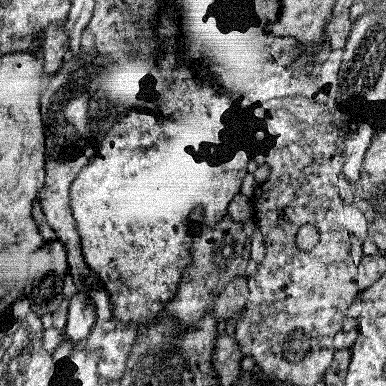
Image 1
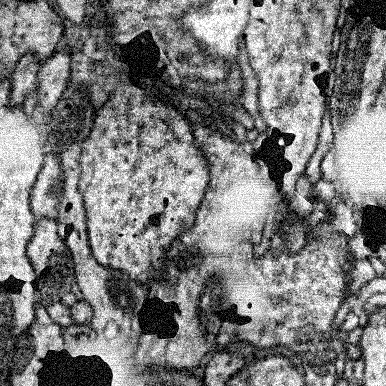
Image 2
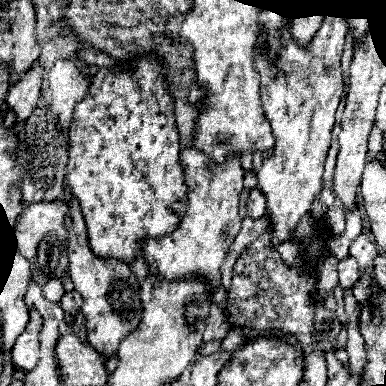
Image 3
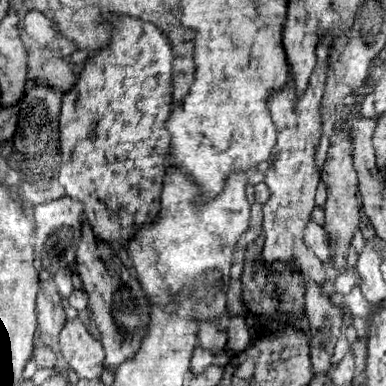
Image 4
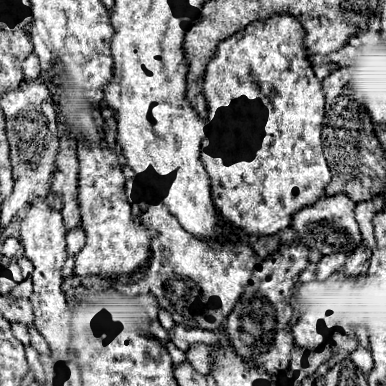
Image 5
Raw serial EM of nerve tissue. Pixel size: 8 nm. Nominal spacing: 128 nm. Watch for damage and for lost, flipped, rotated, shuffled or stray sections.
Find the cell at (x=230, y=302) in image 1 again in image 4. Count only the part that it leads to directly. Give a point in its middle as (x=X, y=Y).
(x=211, y=339)

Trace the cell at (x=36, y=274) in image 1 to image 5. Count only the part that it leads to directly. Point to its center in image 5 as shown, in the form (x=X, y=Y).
(x=329, y=227)

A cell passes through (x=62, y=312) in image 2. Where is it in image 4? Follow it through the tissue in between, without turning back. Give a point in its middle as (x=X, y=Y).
(x=64, y=281)

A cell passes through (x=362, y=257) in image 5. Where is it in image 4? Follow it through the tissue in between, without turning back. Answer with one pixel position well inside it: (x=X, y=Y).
(x=51, y=314)

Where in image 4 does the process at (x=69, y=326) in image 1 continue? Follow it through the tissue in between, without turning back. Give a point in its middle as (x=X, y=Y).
(x=79, y=300)

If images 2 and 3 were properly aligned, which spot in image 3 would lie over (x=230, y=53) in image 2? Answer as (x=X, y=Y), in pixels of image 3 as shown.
(x=239, y=63)

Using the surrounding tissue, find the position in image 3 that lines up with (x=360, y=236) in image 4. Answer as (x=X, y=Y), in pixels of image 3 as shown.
(x=362, y=238)

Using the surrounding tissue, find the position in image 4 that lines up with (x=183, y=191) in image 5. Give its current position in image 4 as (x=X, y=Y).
(x=199, y=187)

